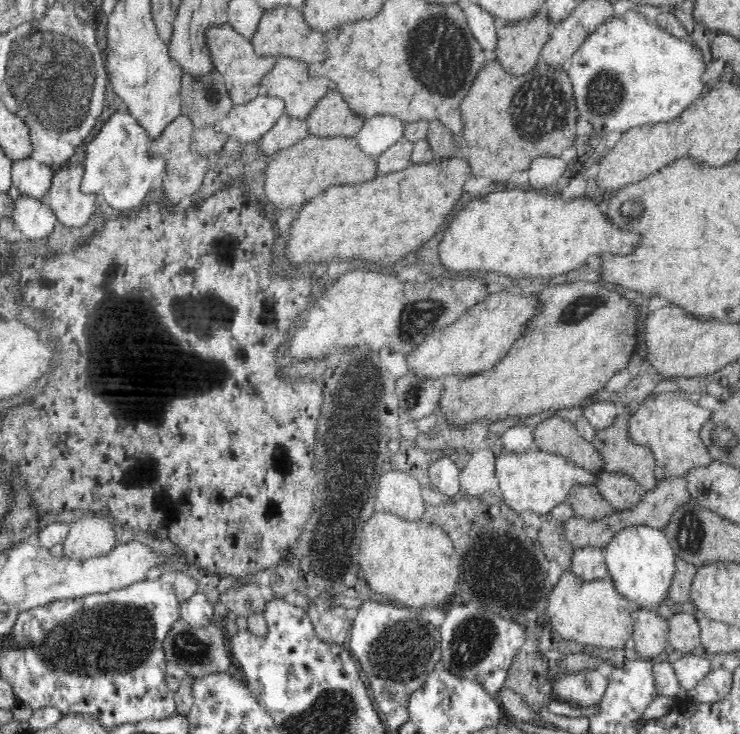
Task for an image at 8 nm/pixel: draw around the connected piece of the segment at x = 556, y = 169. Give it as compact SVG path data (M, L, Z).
M538 156L528 168L530 185L549 188L555 181L566 179L566 160L560 156Z

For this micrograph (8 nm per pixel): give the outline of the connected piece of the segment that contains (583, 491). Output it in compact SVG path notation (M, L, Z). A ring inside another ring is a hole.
M576 481L569 488L567 500L572 504L577 516L588 519L602 518L613 511L598 487L590 481Z

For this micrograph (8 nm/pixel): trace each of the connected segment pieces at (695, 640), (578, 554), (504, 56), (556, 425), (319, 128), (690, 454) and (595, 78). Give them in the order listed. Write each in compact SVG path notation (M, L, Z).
M678 609L669 617L669 623L667 643L683 653L693 653L702 649L698 615L688 614Z
M598 545L577 547L571 569L583 580L609 577L609 567L604 552L605 547Z
M544 8L522 20L501 22L494 55L514 73L529 71L541 58L554 22Z
M555 414L537 424L533 433L534 447L572 458L592 474L603 468L604 455L593 445L593 441L584 439L568 418Z
M336 84L318 100L307 116L310 133L317 135L350 135L356 137L365 118L358 115L344 99Z
M684 390L657 394L652 391L642 400L636 412L629 417L630 436L654 451L656 480L684 477L694 467L704 467L714 460L701 437L701 428L710 417L710 410L700 404L699 396L692 400L692 396Z
M632 8L622 16L612 16L602 22L578 46L567 68L576 88L578 109L582 111L582 117L590 120L594 129L606 134L614 130L626 132L636 125L667 121L678 116L690 103L700 98L705 86L702 80L704 64L704 52L689 38L670 34Z

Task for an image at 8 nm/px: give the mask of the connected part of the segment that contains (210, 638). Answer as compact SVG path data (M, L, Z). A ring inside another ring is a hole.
M179 618L172 626L163 642L165 658L168 662L178 664L186 673L197 678L210 672L226 672L232 663L228 639L223 626L216 622L207 622L201 627L188 624Z

